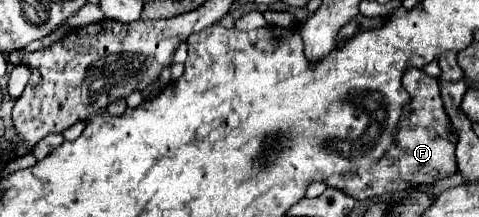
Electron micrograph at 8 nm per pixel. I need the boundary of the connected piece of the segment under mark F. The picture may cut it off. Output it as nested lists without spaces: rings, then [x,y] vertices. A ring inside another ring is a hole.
[[[411,68],[409,72],[405,72],[403,84],[411,94],[411,102],[405,106],[405,112],[401,114],[401,120],[397,124],[397,136],[393,148],[389,148],[389,152],[385,152],[385,156],[369,170],[343,174],[343,176],[329,176],[325,184],[333,188],[341,188],[355,200],[367,200],[391,192],[405,192],[421,184],[433,184],[455,172],[457,136],[453,134],[451,120],[443,110],[443,100],[439,94],[437,80],[427,76],[423,70]]]

